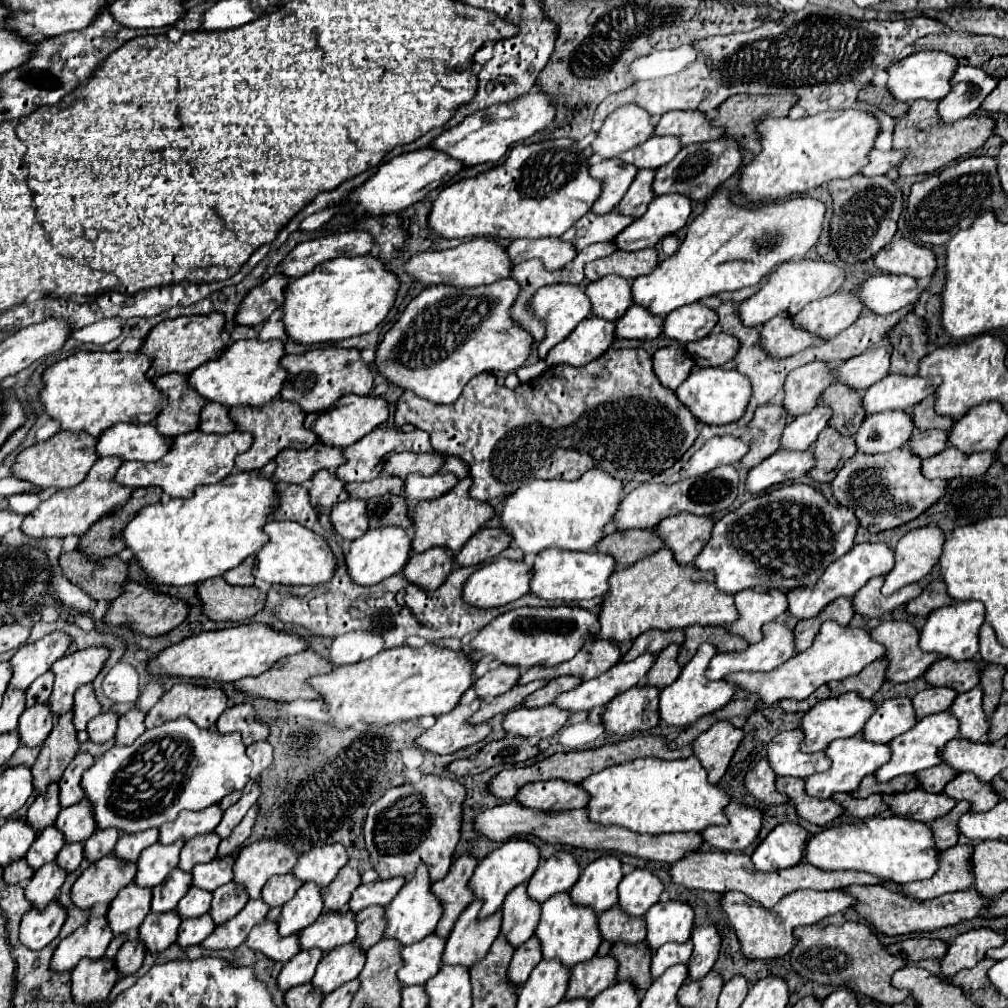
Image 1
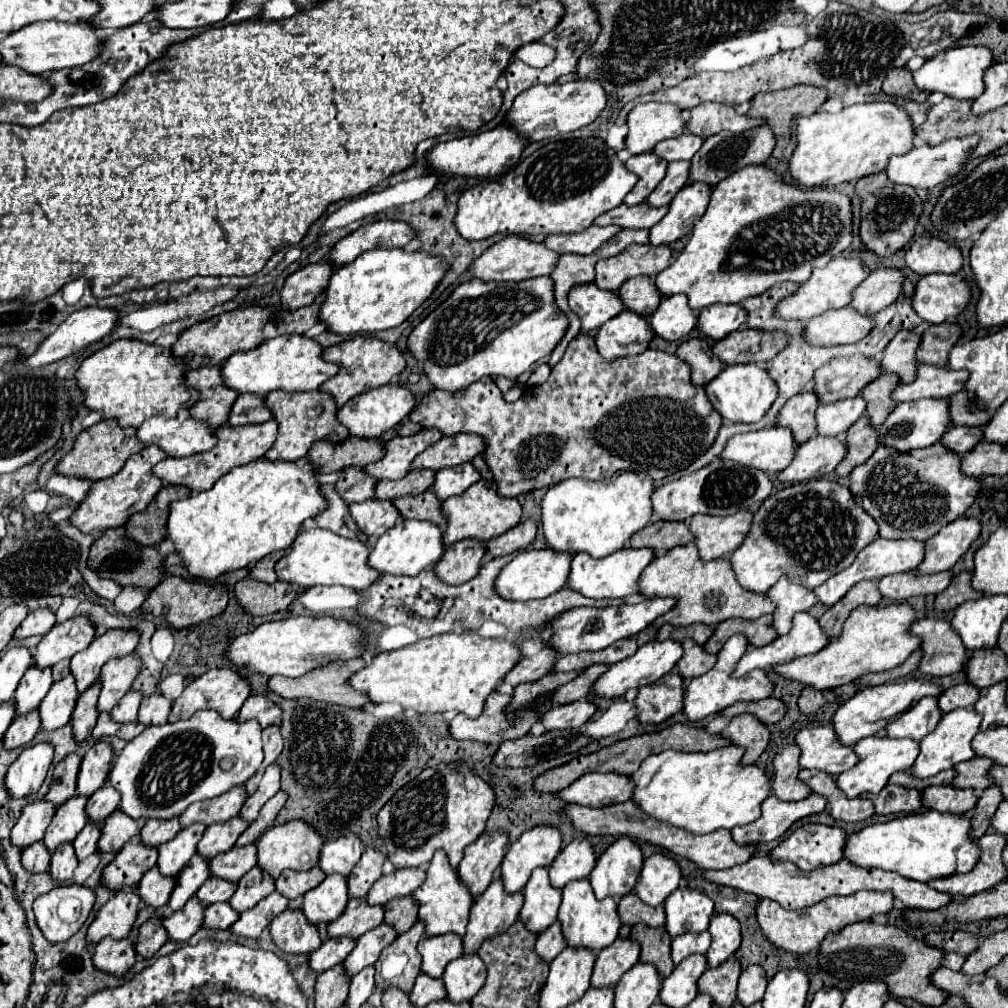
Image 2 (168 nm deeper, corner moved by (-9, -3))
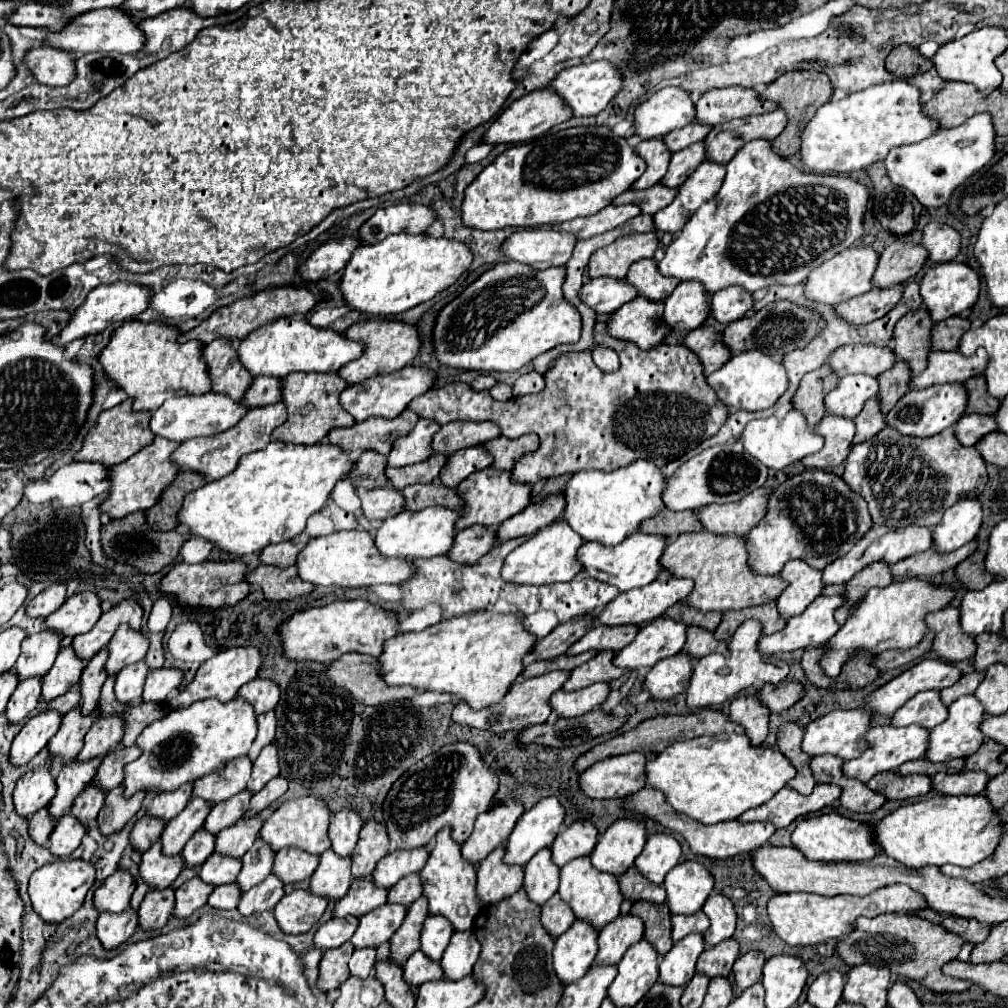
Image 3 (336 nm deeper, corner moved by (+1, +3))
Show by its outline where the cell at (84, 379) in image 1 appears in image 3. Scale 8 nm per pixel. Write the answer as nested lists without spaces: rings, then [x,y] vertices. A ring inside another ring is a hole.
[[[134,318],[120,326],[112,334],[110,344],[102,350],[100,362],[104,364],[106,374],[128,394],[128,398],[134,398],[134,410],[154,412],[162,402],[166,402],[166,398],[178,394],[204,394],[212,390],[212,380],[204,362],[204,346],[198,340],[180,344],[180,334],[182,332],[176,326]]]

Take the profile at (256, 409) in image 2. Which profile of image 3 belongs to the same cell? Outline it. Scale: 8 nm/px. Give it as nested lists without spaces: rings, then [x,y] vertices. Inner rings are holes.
[[[254,378],[254,384],[248,388],[242,402],[248,406],[268,406],[282,400],[282,378]]]

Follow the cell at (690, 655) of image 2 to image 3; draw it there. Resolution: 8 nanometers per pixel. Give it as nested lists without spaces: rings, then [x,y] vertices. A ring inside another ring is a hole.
[[[688,626],[688,640],[684,650],[688,654],[692,654],[694,658],[702,658],[708,656],[712,652],[720,652],[720,654],[728,654],[728,644],[722,640],[714,638],[714,632],[710,630],[702,630],[700,626]]]

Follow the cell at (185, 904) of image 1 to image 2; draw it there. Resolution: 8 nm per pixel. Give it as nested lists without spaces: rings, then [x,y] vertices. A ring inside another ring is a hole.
[[[208,878],[206,884],[196,892],[198,900],[202,904],[216,904],[216,902],[228,902],[232,898],[236,890],[236,884],[232,882],[226,882],[226,880],[216,880],[216,878]]]

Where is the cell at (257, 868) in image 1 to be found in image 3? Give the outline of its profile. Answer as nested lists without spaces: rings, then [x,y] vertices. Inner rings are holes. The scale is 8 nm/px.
[[[306,796],[306,798],[294,798],[286,800],[262,826],[260,836],[264,842],[268,842],[276,852],[286,846],[298,846],[310,854],[322,854],[326,848],[330,848],[330,838],[326,838],[326,830],[330,826],[330,808],[322,798]]]

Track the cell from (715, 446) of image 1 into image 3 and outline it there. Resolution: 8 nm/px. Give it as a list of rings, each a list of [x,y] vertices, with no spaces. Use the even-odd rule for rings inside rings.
[[[790,410],[786,414],[786,418],[782,418],[782,420],[778,420],[776,416],[770,416],[770,418],[750,422],[746,426],[740,442],[744,444],[746,452],[750,452],[762,464],[766,464],[768,468],[774,468],[774,470],[782,470],[782,468],[802,460],[804,456],[818,452],[824,446],[824,438],[820,434],[816,434],[814,428],[808,426],[808,422],[800,410]]]

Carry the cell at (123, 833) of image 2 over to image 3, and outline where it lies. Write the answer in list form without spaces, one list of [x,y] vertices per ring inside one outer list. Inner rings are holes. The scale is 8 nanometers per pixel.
[[[122,784],[116,786],[114,790],[108,790],[106,802],[102,810],[98,812],[98,824],[100,832],[104,836],[110,836],[126,826],[126,822],[140,810],[142,800],[146,794],[134,794],[134,798],[126,798],[122,794]]]

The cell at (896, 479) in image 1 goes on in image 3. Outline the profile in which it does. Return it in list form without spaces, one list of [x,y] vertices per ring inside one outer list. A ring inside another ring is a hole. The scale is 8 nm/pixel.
[[[888,426],[850,450],[842,478],[866,498],[874,524],[888,528],[904,528],[910,524],[934,528],[954,502],[982,494],[988,472],[980,452],[962,446],[954,428],[930,438],[910,438]]]

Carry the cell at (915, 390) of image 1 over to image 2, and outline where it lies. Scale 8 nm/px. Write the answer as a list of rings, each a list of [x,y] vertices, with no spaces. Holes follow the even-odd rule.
[[[920,366],[916,372],[916,380],[910,384],[900,384],[892,392],[892,400],[900,402],[916,402],[922,398],[950,398],[952,394],[964,388],[968,372],[948,370],[948,368],[932,368]]]

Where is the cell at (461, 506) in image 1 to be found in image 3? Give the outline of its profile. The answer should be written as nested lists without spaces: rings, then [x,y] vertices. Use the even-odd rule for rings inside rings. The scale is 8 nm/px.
[[[488,466],[486,470],[470,474],[460,486],[458,494],[466,500],[466,506],[462,508],[462,518],[456,522],[456,528],[468,528],[474,524],[482,526],[500,526],[502,520],[508,520],[510,516],[522,512],[530,500],[532,500],[532,486],[530,484],[518,484],[512,482],[512,472],[508,470],[496,470],[494,466]]]

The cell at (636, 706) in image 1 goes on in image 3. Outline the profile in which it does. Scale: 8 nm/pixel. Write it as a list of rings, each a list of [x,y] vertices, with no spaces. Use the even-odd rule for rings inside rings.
[[[684,650],[670,656],[670,658],[660,660],[648,672],[646,682],[644,682],[644,690],[648,690],[658,700],[674,698],[676,694],[686,690],[686,686],[690,682],[690,674],[694,670],[692,662],[694,662],[694,658]]]

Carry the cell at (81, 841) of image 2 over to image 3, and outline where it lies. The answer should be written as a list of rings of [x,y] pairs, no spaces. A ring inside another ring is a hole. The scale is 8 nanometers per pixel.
[[[86,784],[86,790],[82,790],[82,794],[78,794],[78,800],[72,806],[72,814],[88,826],[98,816],[104,798],[106,798],[104,790],[96,790],[94,784]]]

